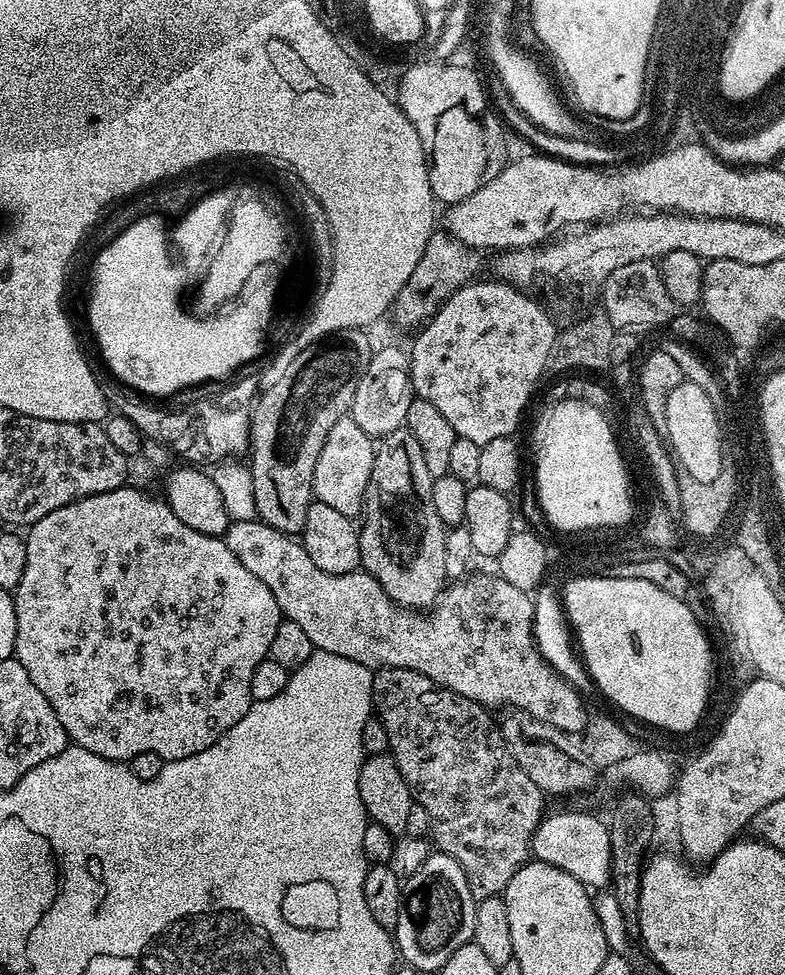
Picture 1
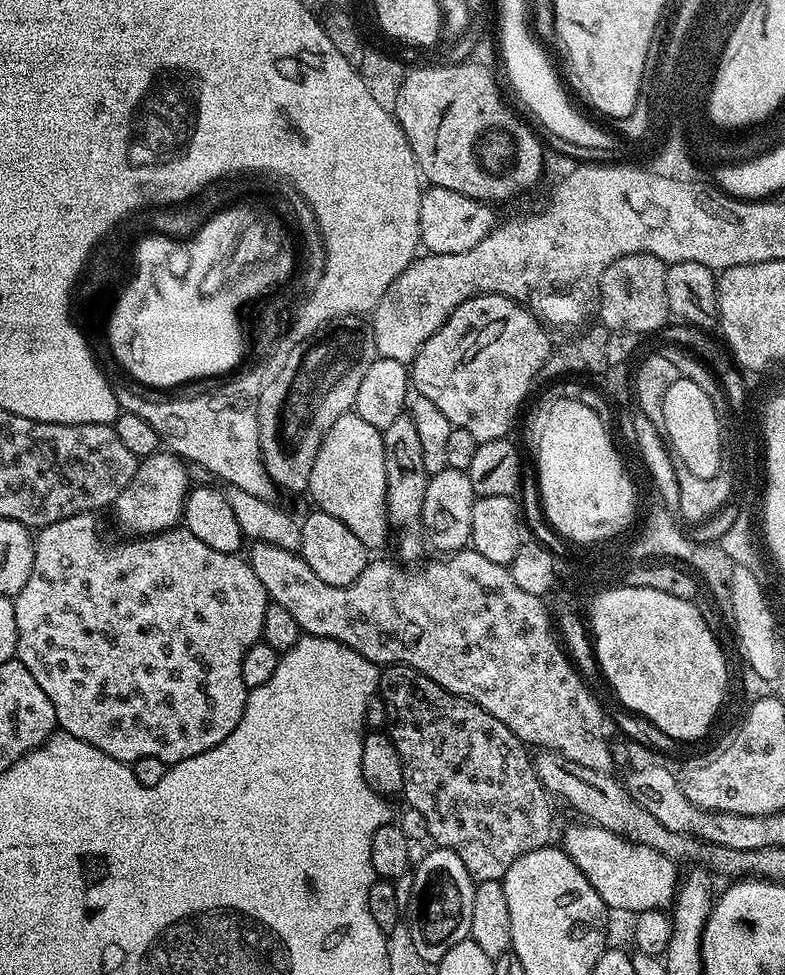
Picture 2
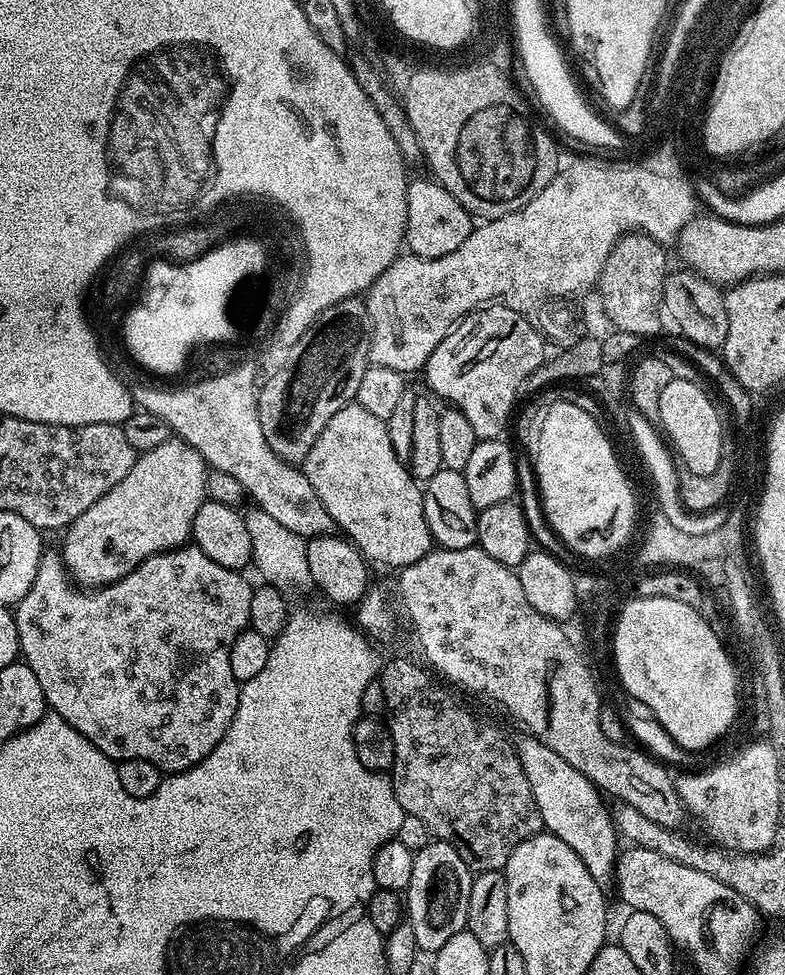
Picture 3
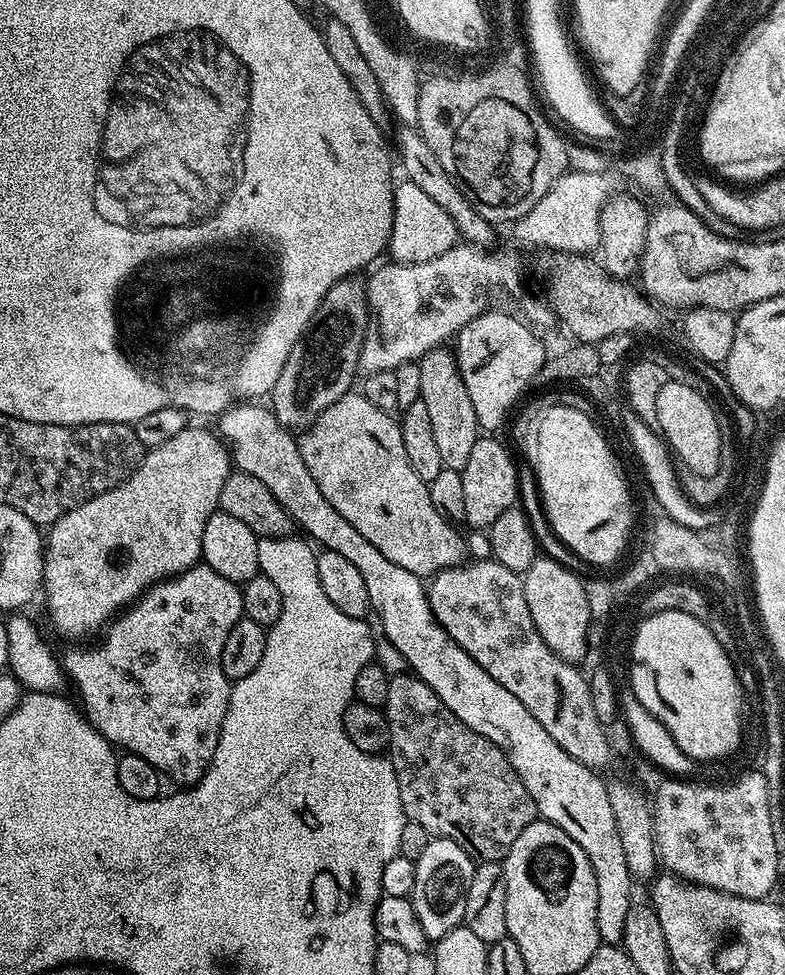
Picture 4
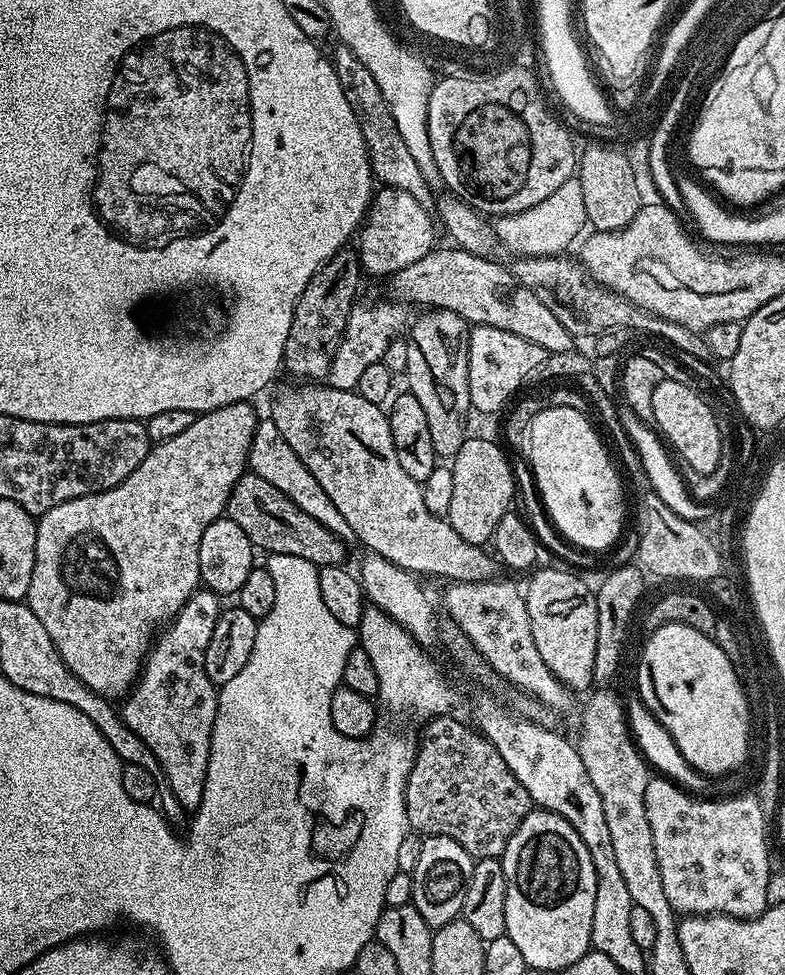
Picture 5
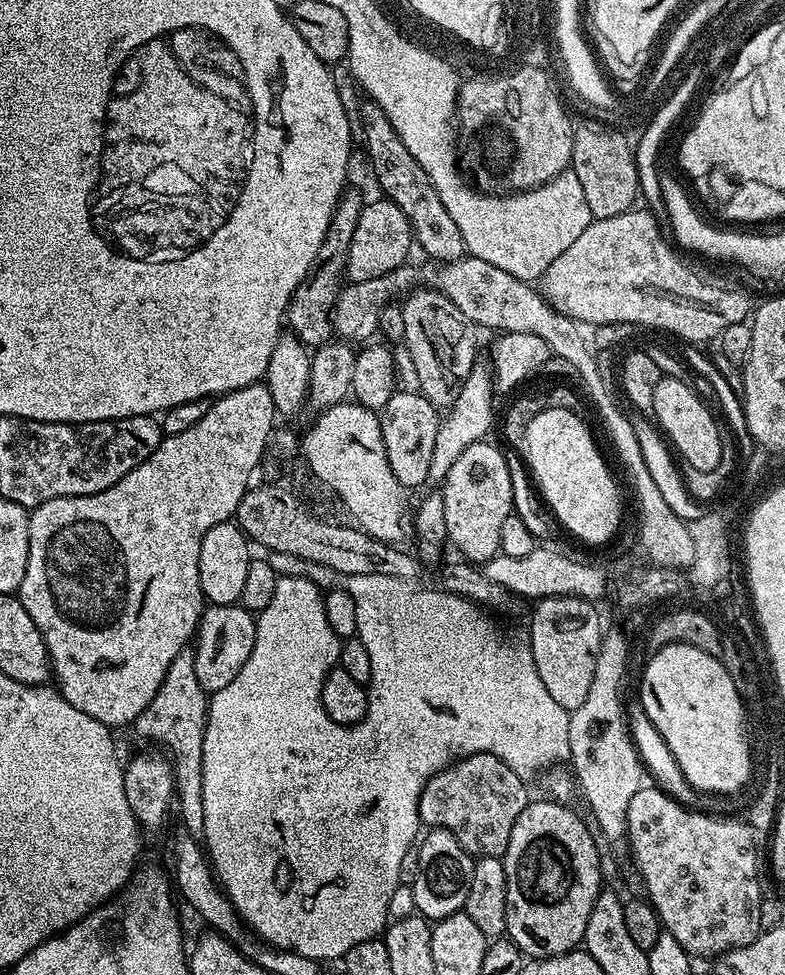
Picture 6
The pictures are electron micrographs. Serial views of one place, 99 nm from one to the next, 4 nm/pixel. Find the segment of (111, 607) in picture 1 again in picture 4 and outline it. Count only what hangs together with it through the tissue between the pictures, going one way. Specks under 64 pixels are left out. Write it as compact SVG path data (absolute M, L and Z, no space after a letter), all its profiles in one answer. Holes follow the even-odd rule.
M198 562L193 568L188 568L185 572L179 572L176 576L170 576L167 580L153 584L140 599L123 609L107 625L106 631L99 637L101 640L97 644L92 644L89 648L72 648L65 656L62 656L63 673L69 681L73 680L76 683L76 692L80 695L81 705L79 704L79 707L82 709L84 719L108 739L109 744L117 749L124 748L120 750L127 750L133 756L146 758L146 762L150 762L150 766L154 766L157 772L163 774L167 779L169 776L176 783L176 786L195 786L203 778L204 772L214 758L214 750L218 746L218 738L220 737L220 727L226 718L226 710L232 693L232 684L226 678L226 674L222 674L222 662L220 661L222 646L226 642L226 634L230 634L232 627L243 616L241 585L222 578L222 574L210 570L210 566L203 562Z

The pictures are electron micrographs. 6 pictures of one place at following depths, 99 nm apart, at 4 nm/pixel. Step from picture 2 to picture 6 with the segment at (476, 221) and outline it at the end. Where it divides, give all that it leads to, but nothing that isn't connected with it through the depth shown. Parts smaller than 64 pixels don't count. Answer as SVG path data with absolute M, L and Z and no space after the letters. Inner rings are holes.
M387 198L371 201L370 206L362 210L358 218L358 226L354 226L354 238L350 242L350 250L346 258L346 276L351 283L366 282L366 278L382 278L382 274L390 274L400 264L409 259L408 251L414 248L414 239L411 222L406 214L398 208L394 201Z

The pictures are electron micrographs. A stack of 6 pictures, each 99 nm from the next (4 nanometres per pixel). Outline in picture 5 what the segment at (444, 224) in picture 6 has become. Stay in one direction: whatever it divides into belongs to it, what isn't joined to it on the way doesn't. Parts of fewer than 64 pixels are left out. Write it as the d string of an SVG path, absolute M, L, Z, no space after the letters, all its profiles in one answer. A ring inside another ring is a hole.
M340 46L337 49L336 54L332 56L335 73L338 74L342 94L345 95L346 102L349 103L350 110L353 111L358 126L361 127L373 177L383 187L405 190L424 208L431 209L434 204L432 186L426 182L425 176L418 169L418 162L411 157L410 150L407 149L406 142L403 141L402 134L398 131L397 122L394 121L394 116L390 113L386 98L383 97L382 90L378 87L378 82L375 81L365 64L349 48Z

